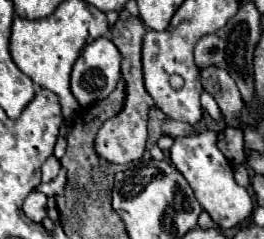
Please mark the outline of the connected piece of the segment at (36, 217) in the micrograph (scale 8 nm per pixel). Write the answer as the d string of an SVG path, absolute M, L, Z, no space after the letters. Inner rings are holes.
M33 191L23 203L23 211L31 221L43 221L47 217L47 195Z

